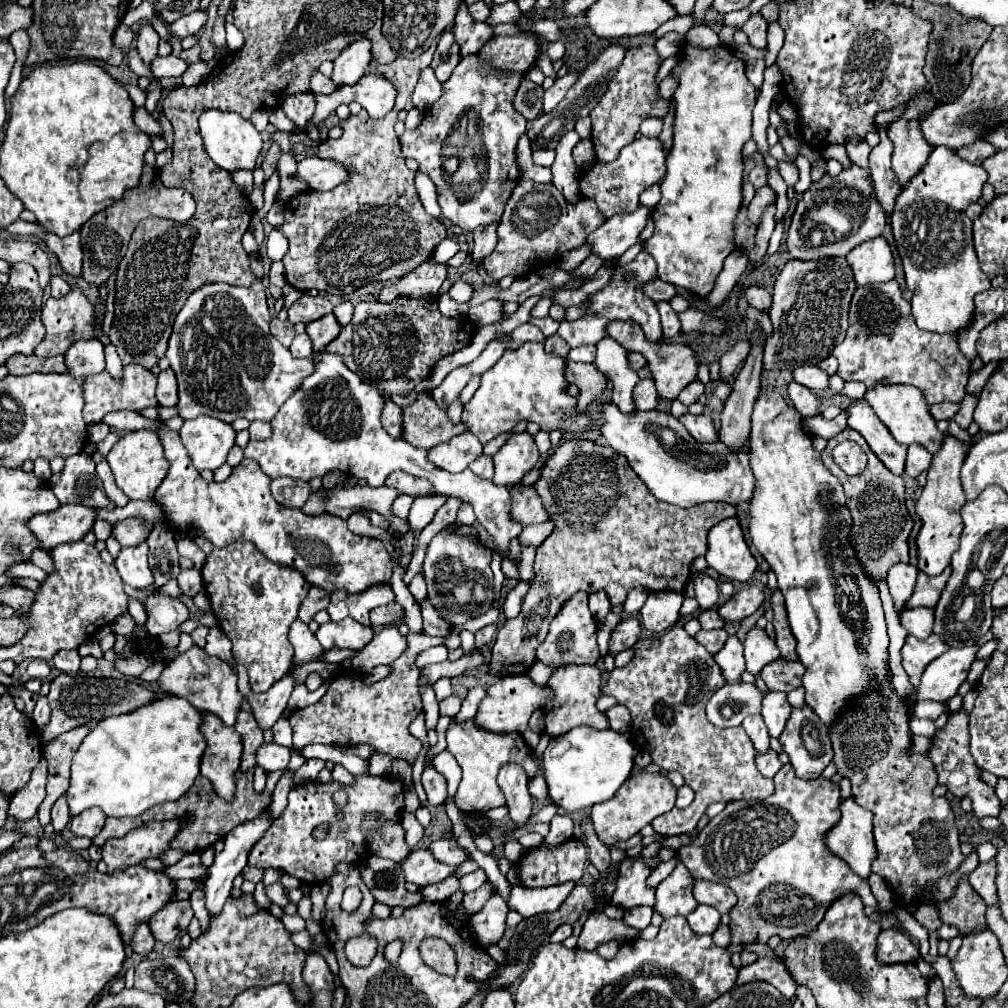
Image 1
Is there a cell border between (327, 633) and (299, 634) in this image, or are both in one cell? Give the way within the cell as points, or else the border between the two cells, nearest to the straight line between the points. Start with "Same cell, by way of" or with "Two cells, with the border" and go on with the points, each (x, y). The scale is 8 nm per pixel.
Two cells, with the border (315, 633), (318, 642), (321, 644), (321, 647), (325, 651)

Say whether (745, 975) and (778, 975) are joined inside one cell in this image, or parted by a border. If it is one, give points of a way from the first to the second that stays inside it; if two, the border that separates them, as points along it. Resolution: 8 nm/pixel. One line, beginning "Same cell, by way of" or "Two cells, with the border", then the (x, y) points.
Same cell, by way of (754, 968)

